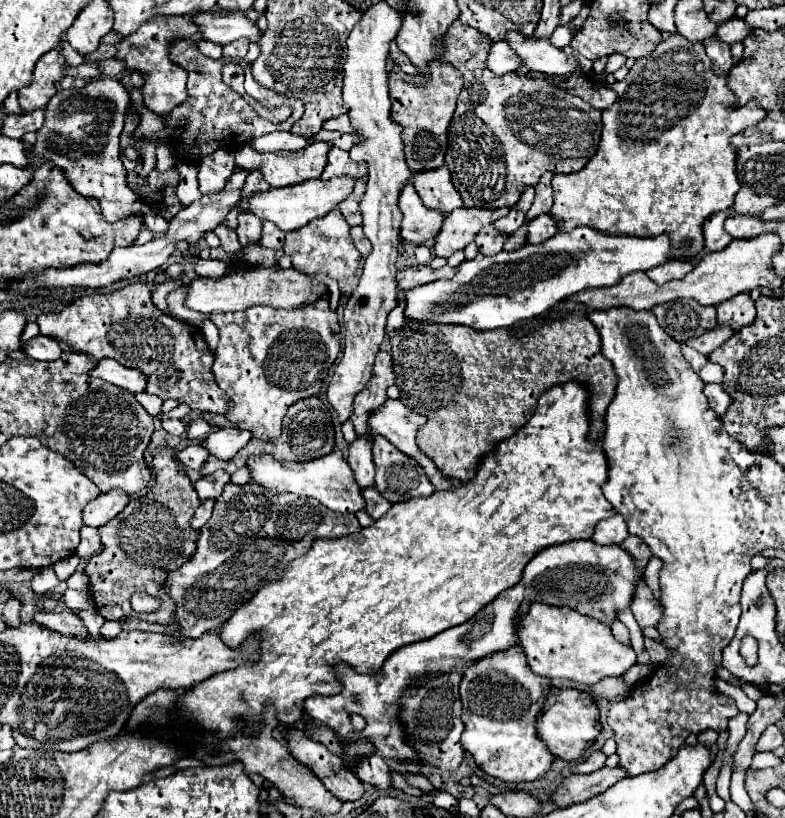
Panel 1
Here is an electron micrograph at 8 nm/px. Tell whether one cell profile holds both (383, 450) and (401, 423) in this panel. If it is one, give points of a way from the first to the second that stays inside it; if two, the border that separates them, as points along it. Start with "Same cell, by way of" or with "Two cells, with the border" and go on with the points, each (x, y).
Two cells, with the border (373, 435), (382, 435), (391, 443), (394, 443), (401, 453), (405, 453), (405, 455), (415, 459), (425, 470), (425, 475), (427, 475), (429, 481)

